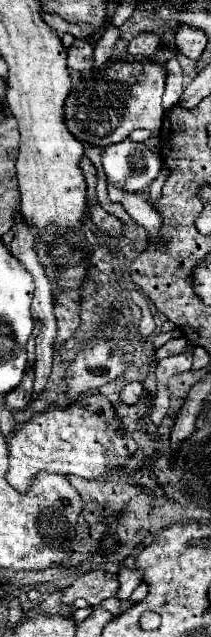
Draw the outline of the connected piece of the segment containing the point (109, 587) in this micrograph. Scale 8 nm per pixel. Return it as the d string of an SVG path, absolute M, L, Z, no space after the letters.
M91 570L75 580L63 590L63 604L73 604L75 598L85 598L89 606L97 606L101 600L115 596L119 590L119 580L115 574L105 574L105 570Z

